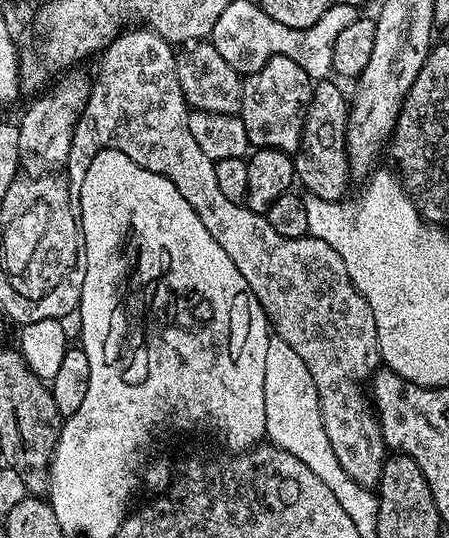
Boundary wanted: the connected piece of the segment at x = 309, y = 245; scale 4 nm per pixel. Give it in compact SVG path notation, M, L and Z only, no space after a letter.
M128 27L125 28L124 32L118 34L111 43L109 43L107 49L103 50L102 56L104 57L100 61L100 70L97 71L96 77L94 73L94 80L91 82L90 88L88 90L88 102L86 103L85 107L90 107L90 103L92 105L92 117L94 119L98 119L98 123L108 123L110 121L110 115L112 115L112 121L116 123L120 123L118 125L118 133L114 131L114 133L110 133L110 135L114 135L114 139L116 139L116 135L118 135L118 143L120 146L117 147L118 151L122 151L122 155L130 155L130 159L134 159L134 163L138 163L138 167L146 167L146 171L154 171L154 175L162 175L166 179L170 179L170 183L174 183L174 187L178 187L178 191L182 195L182 199L186 199L186 203L190 203L190 207L194 207L194 215L198 215L198 219L202 219L202 223L206 226L206 231L210 231L210 235L214 235L214 239L218 243L218 247L222 247L222 251L226 251L226 255L230 255L231 261L234 262L234 267L238 267L238 271L242 271L242 279L246 279L246 283L250 287L250 291L254 291L254 295L258 299L258 303L264 309L264 314L268 316L268 323L269 326L274 330L275 336L280 337L286 343L290 343L290 347L294 347L294 351L298 351L298 356L301 357L302 363L306 363L306 371L310 371L310 379L314 379L314 387L318 391L318 399L320 400L320 410L322 411L322 423L326 427L326 439L330 439L330 447L334 447L334 456L338 458L338 463L342 463L342 471L346 471L346 475L352 481L355 481L358 485L363 485L365 487L376 487L380 484L380 476L382 475L382 467L384 466L386 460L386 446L384 440L382 439L382 431L380 430L380 421L376 417L376 410L372 408L372 402L366 396L366 382L371 378L372 374L376 372L377 369L381 368L382 362L380 359L380 344L378 343L378 331L376 330L376 324L374 323L374 311L370 311L370 305L366 303L366 299L360 294L358 291L358 287L354 287L354 283L350 279L350 275L346 271L346 263L342 263L342 255L338 255L338 251L334 251L334 247L330 247L330 243L326 243L322 239L318 239L317 237L299 237L298 239L286 239L282 235L278 235L278 231L274 231L274 227L270 227L270 223L268 222L267 216L262 213L256 213L253 209L249 209L247 204L238 203L238 202L231 202L222 195L221 189L218 188L217 180L215 179L215 167L214 163L209 159L206 155L202 155L202 147L198 147L198 143L194 140L194 135L190 135L190 123L188 122L188 114L190 112L190 108L187 102L184 100L183 93L179 87L178 75L176 74L176 61L177 61L177 54L175 52L172 53L173 46L167 41L166 39L162 39L162 35L158 35L155 33L153 29L147 27Z

